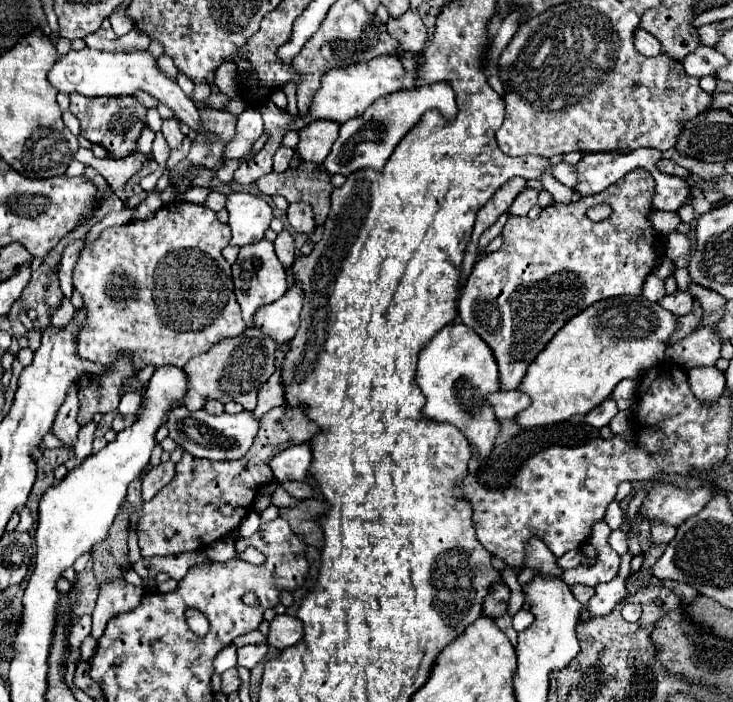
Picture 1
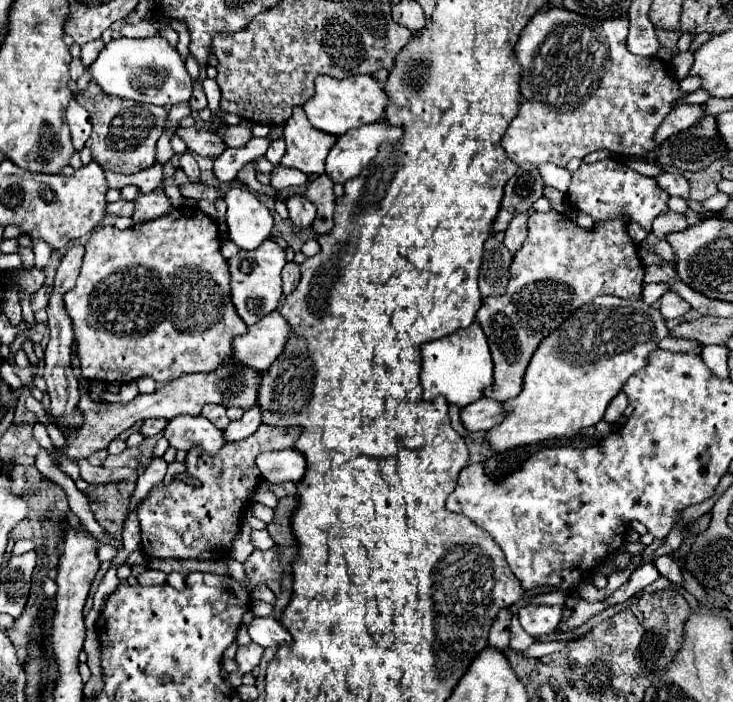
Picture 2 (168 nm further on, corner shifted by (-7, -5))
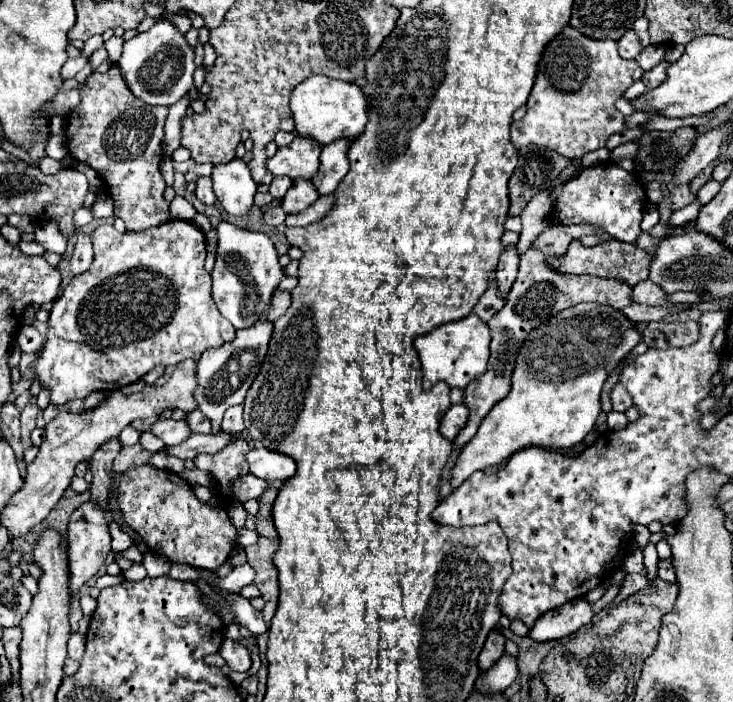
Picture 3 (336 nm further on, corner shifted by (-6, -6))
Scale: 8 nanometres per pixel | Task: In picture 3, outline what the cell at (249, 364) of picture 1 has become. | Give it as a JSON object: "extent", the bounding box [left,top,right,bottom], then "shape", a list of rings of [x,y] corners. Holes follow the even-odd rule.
{"extent":[3,360,197,536],"shape":[[[183,360],[171,374],[171,378],[163,386],[145,386],[141,392],[133,392],[129,396],[121,392],[111,392],[107,400],[103,400],[99,406],[83,412],[69,412],[61,410],[47,426],[45,426],[45,440],[39,446],[37,458],[27,466],[27,476],[23,482],[23,488],[11,498],[11,504],[3,510],[3,526],[9,528],[11,536],[27,534],[33,526],[37,526],[45,516],[55,508],[65,488],[69,488],[73,474],[73,468],[89,460],[101,444],[107,440],[113,440],[121,434],[123,428],[127,428],[135,420],[145,420],[151,416],[159,416],[165,410],[179,408],[183,412],[191,412],[197,406],[197,400],[193,396],[197,388],[197,364],[195,360]]]}

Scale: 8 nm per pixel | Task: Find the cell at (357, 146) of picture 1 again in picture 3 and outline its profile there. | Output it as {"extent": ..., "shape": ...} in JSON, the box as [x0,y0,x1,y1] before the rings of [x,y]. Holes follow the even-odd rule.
{"extent":[313,138,351,194],"shape":[[[339,138],[335,140],[335,144],[327,144],[323,148],[321,170],[317,182],[313,182],[319,194],[331,194],[339,186],[343,176],[349,172],[349,160],[347,160],[349,146],[351,146],[349,138]]]}

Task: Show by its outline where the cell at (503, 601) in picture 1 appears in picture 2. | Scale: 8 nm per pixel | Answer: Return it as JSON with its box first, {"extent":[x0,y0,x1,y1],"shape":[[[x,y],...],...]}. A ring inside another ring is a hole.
{"extent":[488,609,510,651],"shape":[[[502,609],[492,623],[488,647],[498,649],[498,651],[506,651],[508,641],[510,641],[510,613],[508,613],[508,609]]]}

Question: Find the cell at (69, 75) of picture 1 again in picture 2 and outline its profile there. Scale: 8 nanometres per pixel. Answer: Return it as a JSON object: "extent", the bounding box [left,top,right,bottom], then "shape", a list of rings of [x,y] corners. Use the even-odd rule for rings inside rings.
{"extent":[90,33,192,105],"shape":[[[160,33],[146,39],[112,39],[90,65],[92,81],[96,81],[104,93],[124,99],[134,99],[150,105],[176,105],[176,101],[190,101],[192,77],[184,67],[184,59]]]}

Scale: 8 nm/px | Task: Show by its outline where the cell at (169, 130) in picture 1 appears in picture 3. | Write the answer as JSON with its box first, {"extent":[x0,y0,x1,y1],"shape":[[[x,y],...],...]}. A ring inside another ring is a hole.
{"extent":[195,176,215,204],"shape":[[[199,176],[195,180],[195,196],[205,202],[205,204],[215,204],[215,192],[213,192],[213,184],[209,176]]]}

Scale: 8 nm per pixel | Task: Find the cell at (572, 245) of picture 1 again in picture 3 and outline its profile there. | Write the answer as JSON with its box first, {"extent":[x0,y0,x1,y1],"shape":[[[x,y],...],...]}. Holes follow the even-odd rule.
{"extent":[453,244,633,448],"shape":[[[533,244],[527,248],[527,252],[521,254],[519,274],[507,296],[507,304],[487,322],[487,326],[491,330],[489,366],[487,366],[487,372],[479,380],[473,380],[465,390],[463,404],[469,408],[471,414],[469,414],[467,428],[463,428],[463,432],[453,440],[455,448],[467,444],[475,436],[485,414],[511,392],[511,374],[515,368],[515,358],[533,328],[547,322],[557,312],[571,308],[579,302],[599,302],[599,304],[607,304],[617,310],[633,304],[633,298],[631,298],[633,288],[627,282],[617,280],[617,278],[599,278],[599,276],[591,276],[591,274],[581,274],[581,276],[563,274],[555,266],[551,266],[553,256],[555,254],[547,254],[539,248],[535,248]]]}

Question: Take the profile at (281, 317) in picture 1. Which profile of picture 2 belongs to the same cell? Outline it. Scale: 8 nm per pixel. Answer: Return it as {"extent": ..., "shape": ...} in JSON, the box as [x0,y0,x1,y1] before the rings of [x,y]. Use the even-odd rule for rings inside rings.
{"extent":[230,311,292,373],"shape":[[[272,311],[244,335],[232,339],[230,361],[264,373],[272,365],[272,359],[284,351],[284,343],[290,335],[292,329],[288,327],[286,319],[278,311]]]}

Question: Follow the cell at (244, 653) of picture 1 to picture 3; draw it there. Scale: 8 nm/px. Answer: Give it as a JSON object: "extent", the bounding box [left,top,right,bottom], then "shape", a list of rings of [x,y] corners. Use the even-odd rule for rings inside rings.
{"extent":[219,640,251,672],"shape":[[[225,640],[219,654],[225,658],[229,668],[235,672],[247,672],[251,668],[251,654],[241,642]]]}

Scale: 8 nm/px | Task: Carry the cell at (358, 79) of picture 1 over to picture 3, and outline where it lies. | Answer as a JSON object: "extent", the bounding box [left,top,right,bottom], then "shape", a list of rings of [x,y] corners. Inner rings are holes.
{"extent":[291,76,367,144],"shape":[[[311,76],[301,82],[291,96],[291,112],[295,118],[295,132],[315,138],[319,144],[331,144],[337,138],[357,138],[363,134],[367,118],[367,96],[355,82],[343,82],[329,76]]]}

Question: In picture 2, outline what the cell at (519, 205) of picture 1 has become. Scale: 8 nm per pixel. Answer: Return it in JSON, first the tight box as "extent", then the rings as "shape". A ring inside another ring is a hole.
{"extent":[504,213,528,255],"shape":[[[520,213],[518,217],[512,219],[510,227],[506,229],[504,245],[512,255],[516,255],[516,251],[522,247],[524,239],[526,239],[526,219],[528,219],[528,213]]]}

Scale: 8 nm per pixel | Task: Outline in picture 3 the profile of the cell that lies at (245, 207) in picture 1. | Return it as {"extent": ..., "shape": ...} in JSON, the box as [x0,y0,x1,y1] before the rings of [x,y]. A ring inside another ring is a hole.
{"extent":[211,158,257,218],"shape":[[[235,158],[227,164],[219,164],[213,168],[211,178],[213,192],[221,202],[223,210],[235,218],[249,218],[257,184],[249,174],[247,164],[241,158]]]}

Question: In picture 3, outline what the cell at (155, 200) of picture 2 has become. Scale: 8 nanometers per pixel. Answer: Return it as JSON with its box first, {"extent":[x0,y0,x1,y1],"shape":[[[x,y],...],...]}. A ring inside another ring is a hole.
{"extent":[67,66,171,232],"shape":[[[111,66],[105,74],[93,72],[81,88],[81,104],[69,114],[67,148],[71,156],[97,170],[115,198],[115,216],[133,232],[165,224],[171,218],[169,202],[163,198],[165,182],[159,172],[165,116],[165,106],[149,106],[131,96],[117,66]]]}

